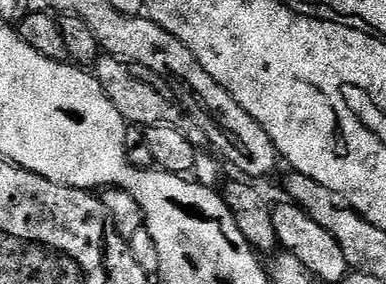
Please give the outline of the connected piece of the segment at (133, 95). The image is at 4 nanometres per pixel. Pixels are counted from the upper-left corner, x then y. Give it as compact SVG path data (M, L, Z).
M109 54L99 55L97 63L92 68L93 75L97 76L104 94L120 110L120 114L126 119L127 125L142 124L146 128L154 128L158 124L172 126L192 142L196 150L202 150L207 147L208 136L206 132L182 109L180 101L174 97L174 92L166 77L157 76L152 70L148 70L139 64L131 64L125 60L119 60L117 56Z

